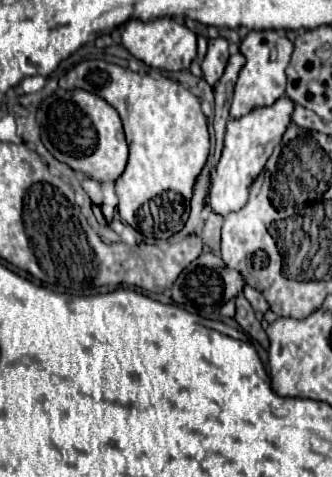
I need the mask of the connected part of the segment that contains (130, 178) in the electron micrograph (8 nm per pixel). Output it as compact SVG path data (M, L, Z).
M99 59L77 63L59 79L59 87L95 93L121 115L129 141L127 171L115 181L121 219L153 239L169 239L179 233L189 217L193 185L209 155L209 129L201 101L169 77L153 79Z

